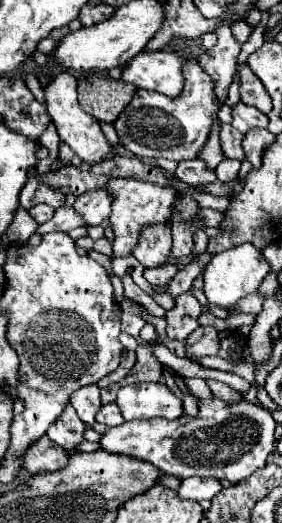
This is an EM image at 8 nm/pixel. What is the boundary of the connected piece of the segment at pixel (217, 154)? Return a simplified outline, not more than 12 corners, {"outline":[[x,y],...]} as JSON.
{"outline":[[220,124],[212,126],[200,158],[208,168],[216,166],[224,160],[220,150],[218,132]]}

